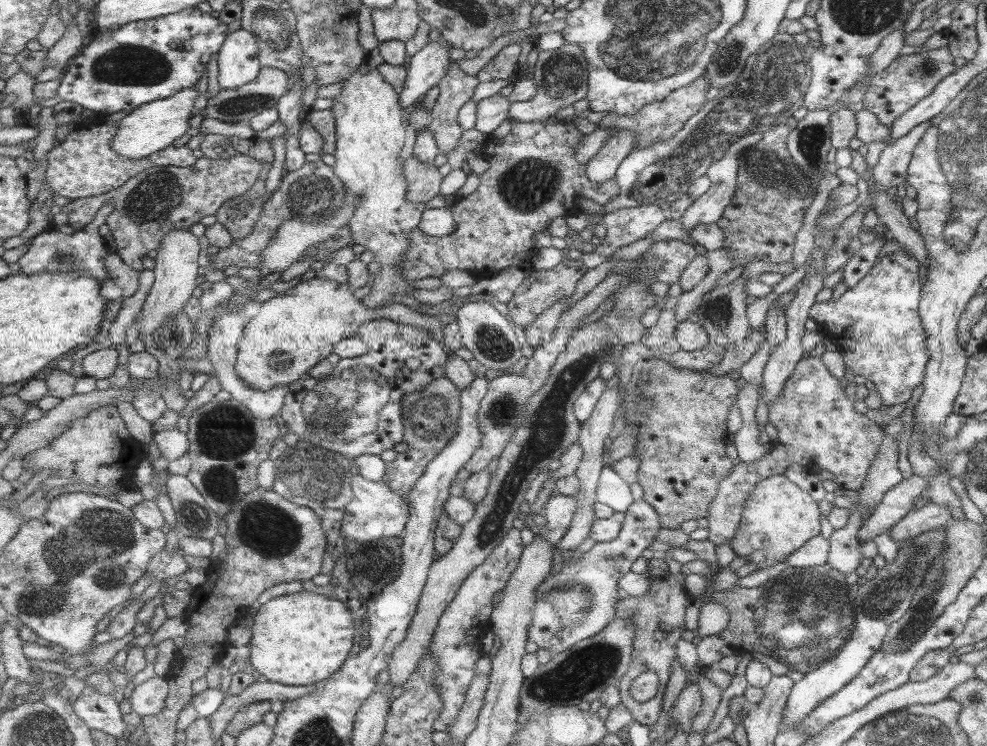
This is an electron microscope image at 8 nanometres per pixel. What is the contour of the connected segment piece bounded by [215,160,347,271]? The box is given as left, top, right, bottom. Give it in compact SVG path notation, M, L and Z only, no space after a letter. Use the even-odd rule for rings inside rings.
M319 160L309 162L299 171L285 172L278 189L269 196L254 232L245 239L235 239L228 249L220 249L216 255L215 267L220 271L229 266L259 269L262 265L260 260L262 252L269 243L273 242L281 226L289 220L301 220L313 224L331 218L334 212L343 206L346 192L344 182L336 176L334 168Z

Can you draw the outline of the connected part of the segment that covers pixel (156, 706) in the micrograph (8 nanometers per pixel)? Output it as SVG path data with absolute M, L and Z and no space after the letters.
M155 676L134 688L130 704L142 718L159 716L167 706L169 694L170 685L167 678Z

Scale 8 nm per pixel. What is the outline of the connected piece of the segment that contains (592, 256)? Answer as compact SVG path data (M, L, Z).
M644 205L607 213L603 218L608 228L606 237L593 252L581 256L588 269L598 267L611 259L619 248L647 238L667 221L669 216L661 211L659 205Z

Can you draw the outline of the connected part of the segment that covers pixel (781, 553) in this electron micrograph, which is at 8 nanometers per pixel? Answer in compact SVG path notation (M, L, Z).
M783 474L768 476L756 484L756 488L744 502L743 514L730 548L735 556L745 558L756 570L763 570L783 562L792 552L800 550L813 536L821 536L821 513L813 496L791 483Z

